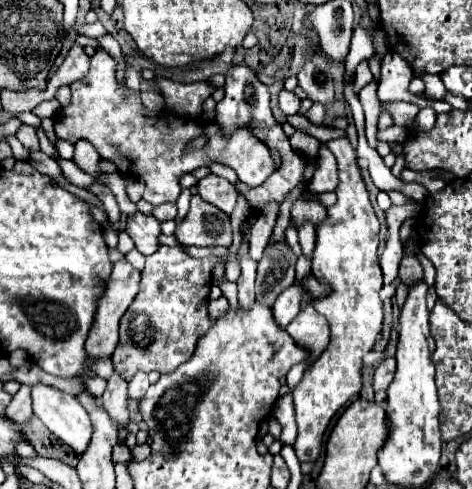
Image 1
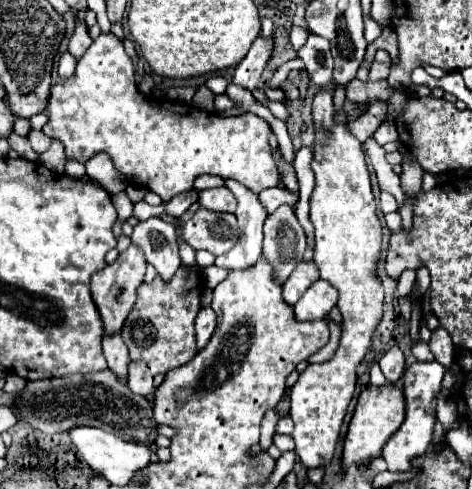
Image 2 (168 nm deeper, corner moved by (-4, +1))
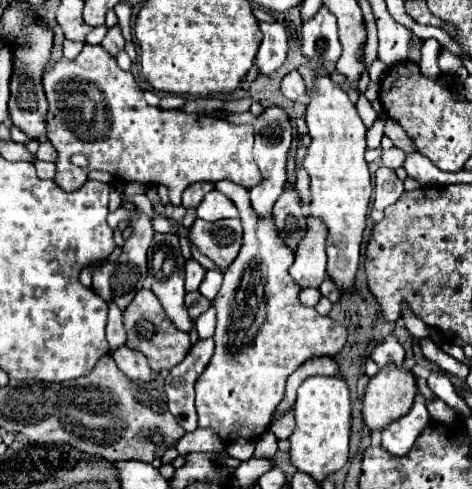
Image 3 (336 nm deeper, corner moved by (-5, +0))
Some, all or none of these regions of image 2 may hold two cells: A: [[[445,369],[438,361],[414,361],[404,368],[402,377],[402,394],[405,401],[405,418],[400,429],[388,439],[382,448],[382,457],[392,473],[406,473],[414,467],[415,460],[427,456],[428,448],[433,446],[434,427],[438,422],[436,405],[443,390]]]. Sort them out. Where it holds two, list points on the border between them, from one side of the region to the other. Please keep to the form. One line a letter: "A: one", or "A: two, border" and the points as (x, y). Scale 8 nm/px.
A: one

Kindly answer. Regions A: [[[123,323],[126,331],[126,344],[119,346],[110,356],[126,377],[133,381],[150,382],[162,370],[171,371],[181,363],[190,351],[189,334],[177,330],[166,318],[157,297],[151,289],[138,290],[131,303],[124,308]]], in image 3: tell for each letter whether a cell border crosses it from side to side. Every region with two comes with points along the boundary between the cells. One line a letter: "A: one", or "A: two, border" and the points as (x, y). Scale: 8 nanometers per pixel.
A: two, border (125, 345), (135, 349), (147, 360), (153, 375)

